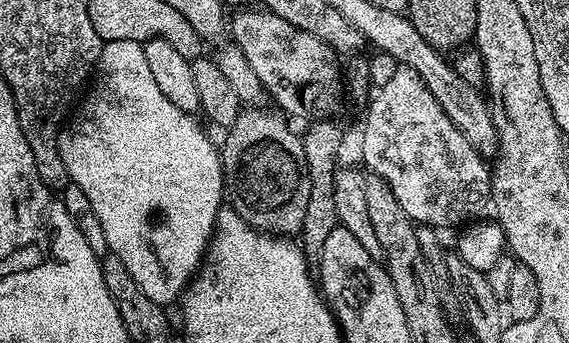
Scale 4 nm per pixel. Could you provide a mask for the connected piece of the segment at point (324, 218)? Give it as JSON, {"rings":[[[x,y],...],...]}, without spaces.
{"rings":[[[317,118],[306,132],[303,132],[303,158],[307,158],[307,174],[311,182],[311,194],[307,194],[307,214],[303,214],[303,226],[299,233],[301,251],[306,257],[320,257],[323,242],[327,240],[331,230],[339,226],[335,214],[335,174],[339,166],[337,155],[341,152],[341,128],[333,118]]]}

